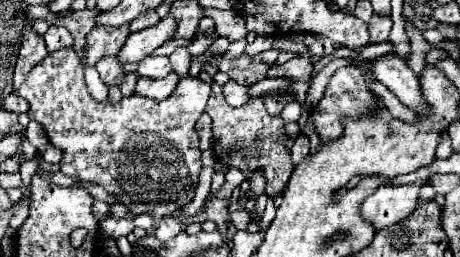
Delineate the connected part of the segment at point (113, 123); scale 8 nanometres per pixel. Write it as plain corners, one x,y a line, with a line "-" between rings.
69,47
49,53
37,67
33,67
17,93
29,101
29,117
39,121
45,127
49,141
63,151
63,159
59,163
63,175
97,183
117,201
127,205
129,211
147,213
155,221
173,215
177,209
181,209
181,205
189,203
191,191
197,189
201,173
201,149
195,123
205,113
205,105
211,93
209,83
201,81
199,77
185,77
177,83
173,95
169,95
165,101
131,95
123,97
119,105
103,105
89,95
83,67
79,65
79,55
73,47

